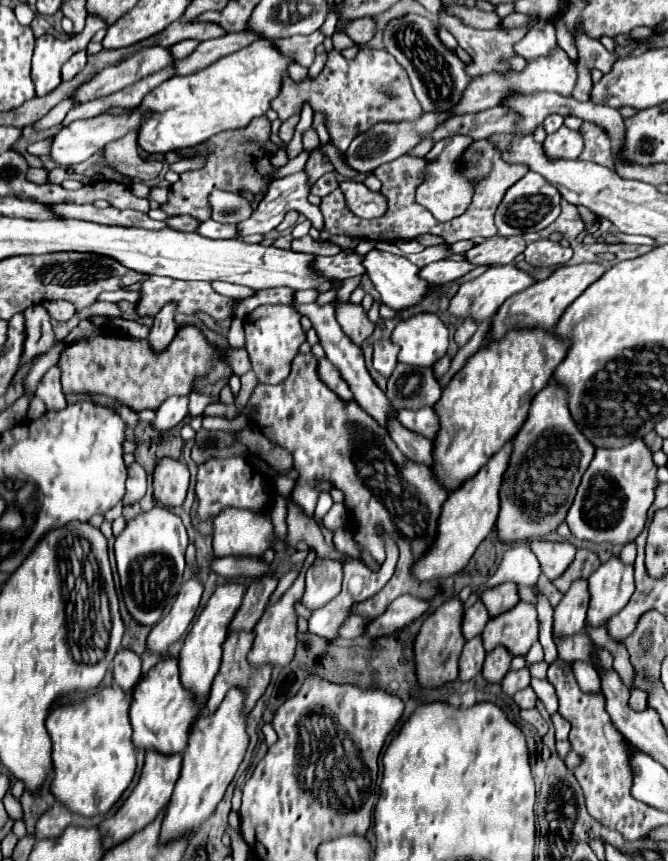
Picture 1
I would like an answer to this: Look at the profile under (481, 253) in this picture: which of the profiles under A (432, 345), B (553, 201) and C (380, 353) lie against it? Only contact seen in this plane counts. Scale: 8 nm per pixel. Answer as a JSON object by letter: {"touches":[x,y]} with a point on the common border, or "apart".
{"A":"apart","B":{"touches":[508,236]},"C":"apart"}

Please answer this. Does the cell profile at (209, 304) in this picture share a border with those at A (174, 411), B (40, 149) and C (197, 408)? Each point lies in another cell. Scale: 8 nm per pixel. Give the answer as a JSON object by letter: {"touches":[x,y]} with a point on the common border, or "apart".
{"A":"apart","B":"apart","C":"apart"}

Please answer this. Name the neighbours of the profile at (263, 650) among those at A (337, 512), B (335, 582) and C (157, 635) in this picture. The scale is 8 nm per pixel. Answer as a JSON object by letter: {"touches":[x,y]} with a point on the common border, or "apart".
{"A":"apart","B":{"touches":[304,586]},"C":"apart"}

